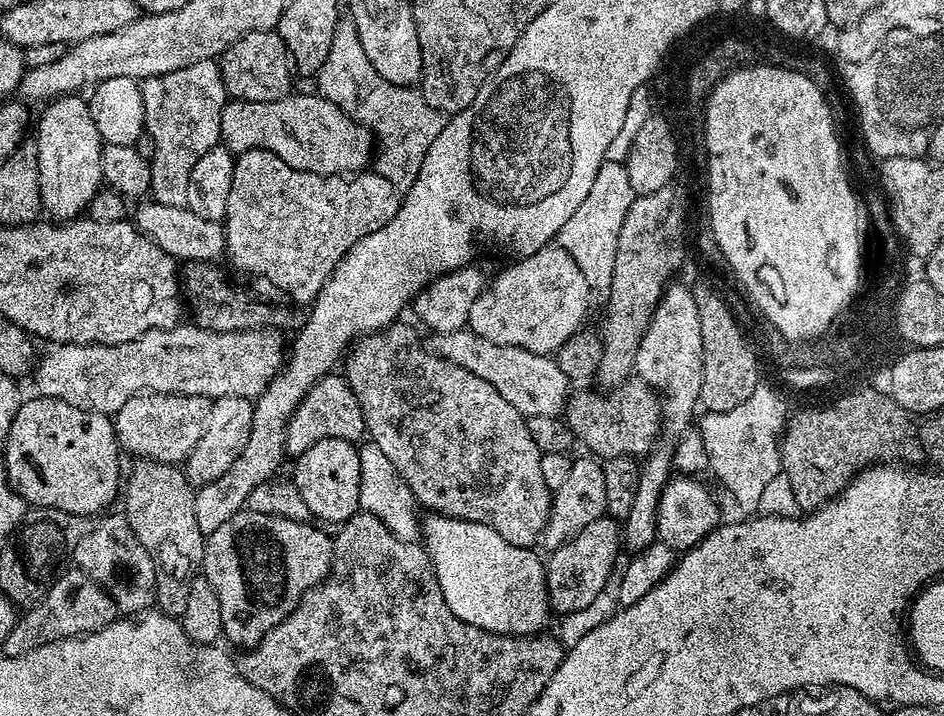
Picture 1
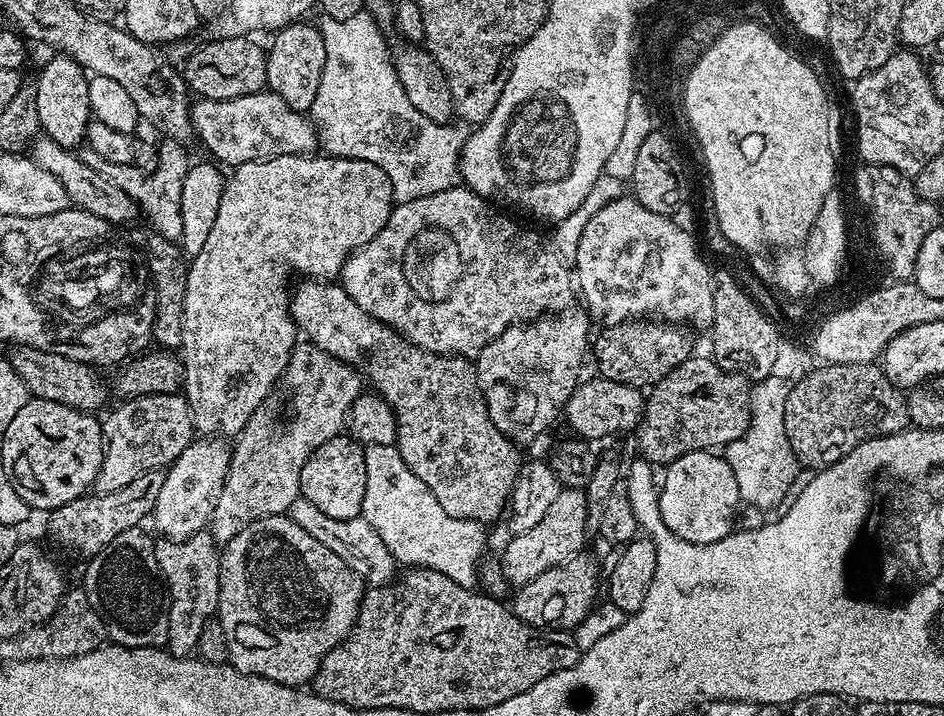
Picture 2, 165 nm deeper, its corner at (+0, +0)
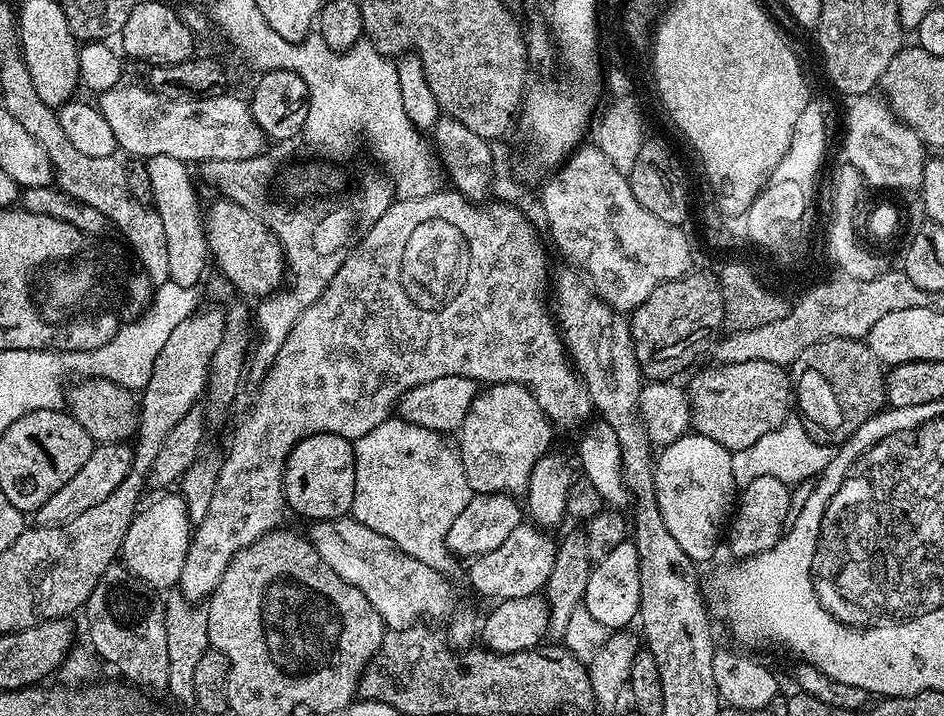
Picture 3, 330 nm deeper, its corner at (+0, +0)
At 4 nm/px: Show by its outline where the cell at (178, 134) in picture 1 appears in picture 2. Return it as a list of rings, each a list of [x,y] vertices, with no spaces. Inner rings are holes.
[[[173,138],[165,139],[165,144],[160,148],[160,161],[156,164],[156,169],[152,173],[143,172],[136,168],[135,163],[115,164],[106,162],[106,158],[98,158],[90,150],[83,153],[83,160],[86,166],[98,170],[114,186],[126,190],[130,198],[136,203],[137,209],[152,223],[151,231],[157,236],[178,242],[182,238],[182,184],[186,182],[186,174],[190,167],[188,152],[184,149],[185,145]]]

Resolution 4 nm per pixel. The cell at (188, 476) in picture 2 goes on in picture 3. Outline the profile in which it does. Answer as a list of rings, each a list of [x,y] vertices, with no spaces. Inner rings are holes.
[[[164,494],[161,500],[156,500],[148,509],[137,511],[136,516],[132,519],[130,530],[124,539],[124,547],[122,549],[122,564],[127,568],[137,580],[141,580],[153,590],[161,590],[160,588],[175,589],[180,582],[182,574],[182,562],[186,562],[186,554],[188,553],[188,544],[192,541],[194,525],[187,514],[187,506],[180,494],[168,496],[172,494]]]

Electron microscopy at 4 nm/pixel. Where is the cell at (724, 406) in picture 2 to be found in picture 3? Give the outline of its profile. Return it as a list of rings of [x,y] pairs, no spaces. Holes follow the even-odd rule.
[[[751,360],[715,367],[686,384],[692,403],[691,427],[696,434],[714,439],[734,453],[786,423],[794,408],[794,389],[785,365]]]

